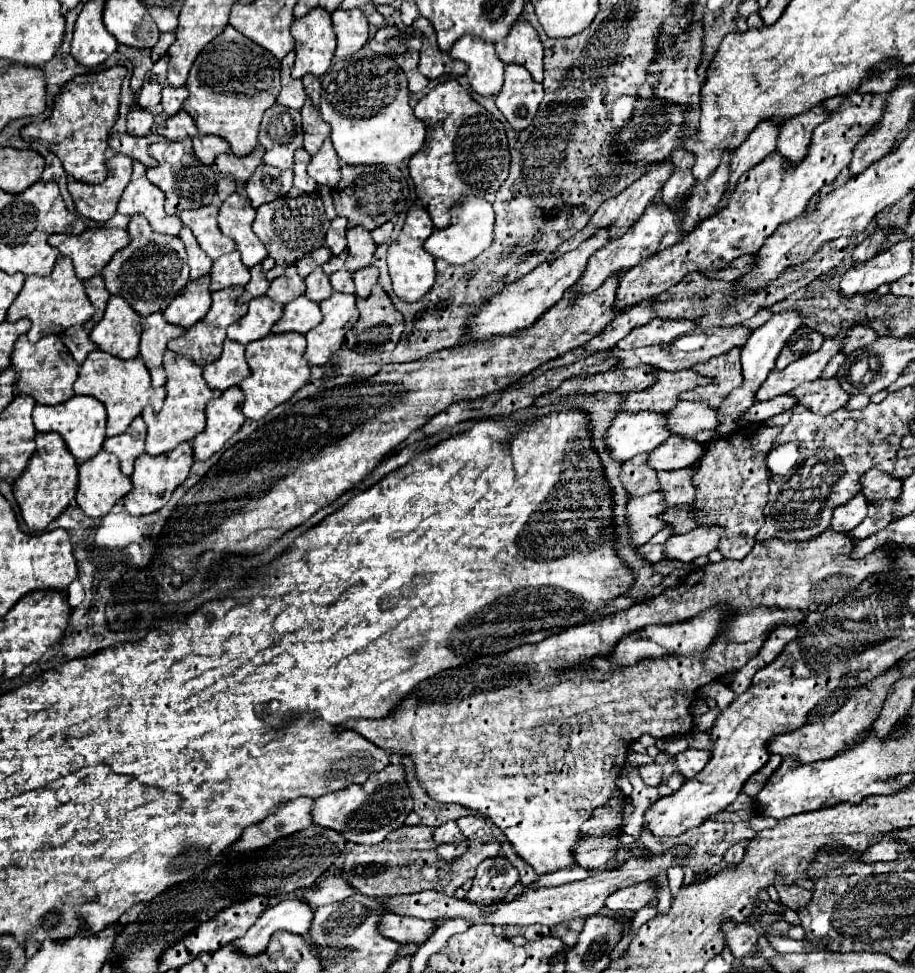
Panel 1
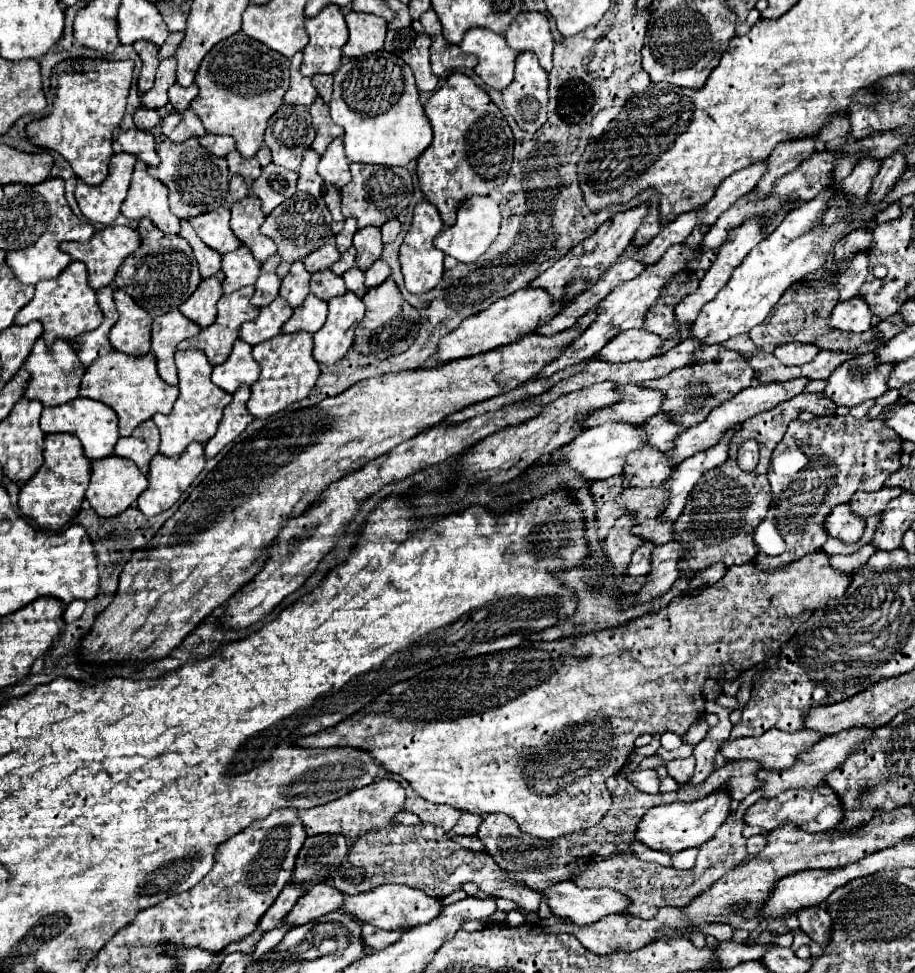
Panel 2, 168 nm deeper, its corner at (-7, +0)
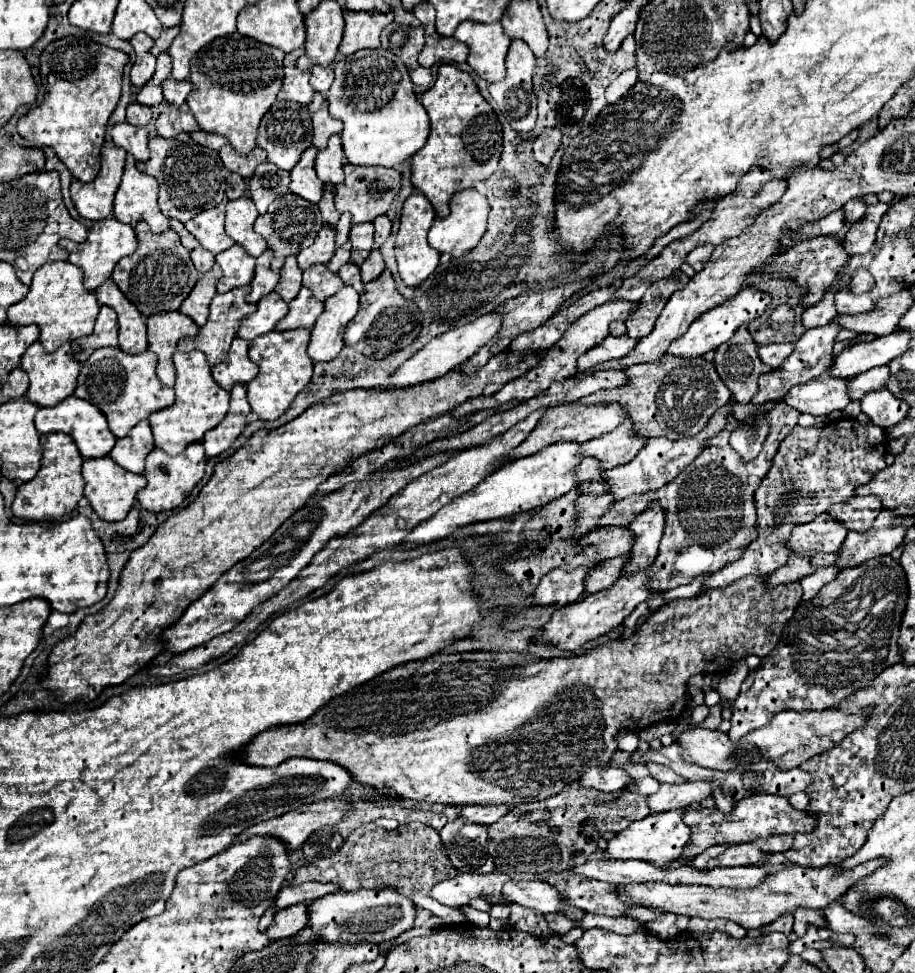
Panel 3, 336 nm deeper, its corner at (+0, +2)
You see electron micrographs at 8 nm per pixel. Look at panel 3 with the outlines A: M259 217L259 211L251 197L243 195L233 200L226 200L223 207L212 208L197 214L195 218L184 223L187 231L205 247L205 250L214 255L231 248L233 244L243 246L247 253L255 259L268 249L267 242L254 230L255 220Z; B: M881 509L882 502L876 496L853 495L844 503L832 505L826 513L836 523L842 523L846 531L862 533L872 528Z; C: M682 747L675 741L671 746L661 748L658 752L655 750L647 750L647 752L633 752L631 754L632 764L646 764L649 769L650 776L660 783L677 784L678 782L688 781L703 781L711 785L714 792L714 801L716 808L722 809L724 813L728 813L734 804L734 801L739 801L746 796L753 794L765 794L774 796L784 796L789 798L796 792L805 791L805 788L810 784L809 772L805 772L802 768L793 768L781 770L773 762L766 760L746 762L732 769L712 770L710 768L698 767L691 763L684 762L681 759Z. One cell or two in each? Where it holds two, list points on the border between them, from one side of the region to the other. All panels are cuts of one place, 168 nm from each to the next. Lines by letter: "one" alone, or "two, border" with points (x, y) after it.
A: two, border (224, 207), (223, 229), (236, 242)
B: one
C: two, border (647, 765), (650, 762), (662, 763), (673, 769), (684, 779)

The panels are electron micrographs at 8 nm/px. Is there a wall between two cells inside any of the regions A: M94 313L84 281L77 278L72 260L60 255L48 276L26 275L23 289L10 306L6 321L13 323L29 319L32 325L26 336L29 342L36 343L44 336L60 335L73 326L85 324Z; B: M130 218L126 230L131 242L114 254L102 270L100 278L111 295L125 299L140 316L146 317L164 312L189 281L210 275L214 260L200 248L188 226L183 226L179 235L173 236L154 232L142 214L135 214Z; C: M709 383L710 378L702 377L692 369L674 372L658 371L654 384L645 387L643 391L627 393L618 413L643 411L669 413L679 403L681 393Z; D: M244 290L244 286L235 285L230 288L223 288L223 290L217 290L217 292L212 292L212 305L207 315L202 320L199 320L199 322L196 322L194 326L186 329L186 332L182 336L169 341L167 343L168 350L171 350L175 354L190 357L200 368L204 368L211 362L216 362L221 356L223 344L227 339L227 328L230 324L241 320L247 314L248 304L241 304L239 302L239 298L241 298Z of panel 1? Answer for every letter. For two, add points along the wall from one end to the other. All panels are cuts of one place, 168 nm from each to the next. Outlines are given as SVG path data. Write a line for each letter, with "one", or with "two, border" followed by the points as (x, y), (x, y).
A: one
B: two, border (178, 235), (177, 237), (182, 242), (187, 254), (190, 280)
C: one
D: one

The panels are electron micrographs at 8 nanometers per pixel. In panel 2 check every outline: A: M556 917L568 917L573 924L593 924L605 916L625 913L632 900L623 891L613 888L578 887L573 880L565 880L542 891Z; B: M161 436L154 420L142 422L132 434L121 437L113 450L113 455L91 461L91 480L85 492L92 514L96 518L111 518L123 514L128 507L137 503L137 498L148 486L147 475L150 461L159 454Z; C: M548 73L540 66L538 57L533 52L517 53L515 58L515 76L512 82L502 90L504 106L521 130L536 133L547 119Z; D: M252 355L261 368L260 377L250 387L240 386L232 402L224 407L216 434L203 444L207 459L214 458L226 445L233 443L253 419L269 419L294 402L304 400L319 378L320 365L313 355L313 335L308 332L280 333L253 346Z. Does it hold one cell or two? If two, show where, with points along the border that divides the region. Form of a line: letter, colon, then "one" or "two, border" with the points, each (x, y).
A: one
B: two, border (113, 455), (131, 459), (138, 469), (146, 475)
C: one
D: two, border (249, 387), (250, 394), (247, 399), (246, 409), (253, 418)

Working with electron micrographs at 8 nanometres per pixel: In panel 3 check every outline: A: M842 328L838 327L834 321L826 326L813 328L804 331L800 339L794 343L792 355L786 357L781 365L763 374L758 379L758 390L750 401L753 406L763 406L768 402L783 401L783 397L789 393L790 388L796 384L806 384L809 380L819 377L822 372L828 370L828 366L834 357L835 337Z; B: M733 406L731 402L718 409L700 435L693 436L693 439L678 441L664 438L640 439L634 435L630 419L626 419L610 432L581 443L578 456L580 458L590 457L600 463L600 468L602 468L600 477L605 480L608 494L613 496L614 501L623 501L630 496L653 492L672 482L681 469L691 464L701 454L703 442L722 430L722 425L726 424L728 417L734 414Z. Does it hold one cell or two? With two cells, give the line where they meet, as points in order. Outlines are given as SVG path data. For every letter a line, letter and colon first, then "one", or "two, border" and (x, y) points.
A: one
B: two, border (647, 439), (631, 459), (602, 471)

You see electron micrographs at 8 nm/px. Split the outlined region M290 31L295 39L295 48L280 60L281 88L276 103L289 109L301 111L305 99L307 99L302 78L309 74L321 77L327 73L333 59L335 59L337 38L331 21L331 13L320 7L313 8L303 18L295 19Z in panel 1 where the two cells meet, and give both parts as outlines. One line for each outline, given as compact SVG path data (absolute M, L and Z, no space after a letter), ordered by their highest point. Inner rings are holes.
M320 7L313 8L303 18L295 19L290 31L295 39L296 54L292 78L326 74L335 59L337 44L331 13Z
M291 51L280 60L281 88L276 103L289 109L301 111L307 95L302 79L292 78L291 75L295 58L295 51Z

